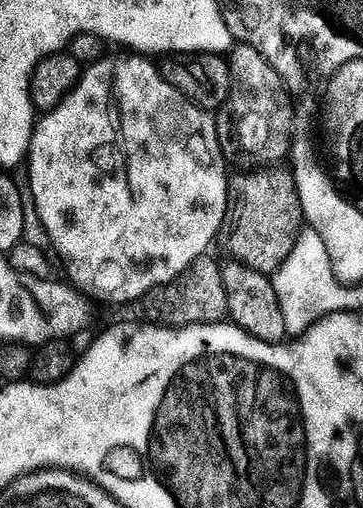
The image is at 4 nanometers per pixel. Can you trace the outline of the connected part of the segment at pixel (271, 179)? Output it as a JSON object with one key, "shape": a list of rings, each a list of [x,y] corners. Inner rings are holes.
{"shape":[[[255,169],[229,183],[227,204],[228,258],[266,277],[277,272],[292,252],[303,231],[300,197],[296,181],[288,170]]]}

